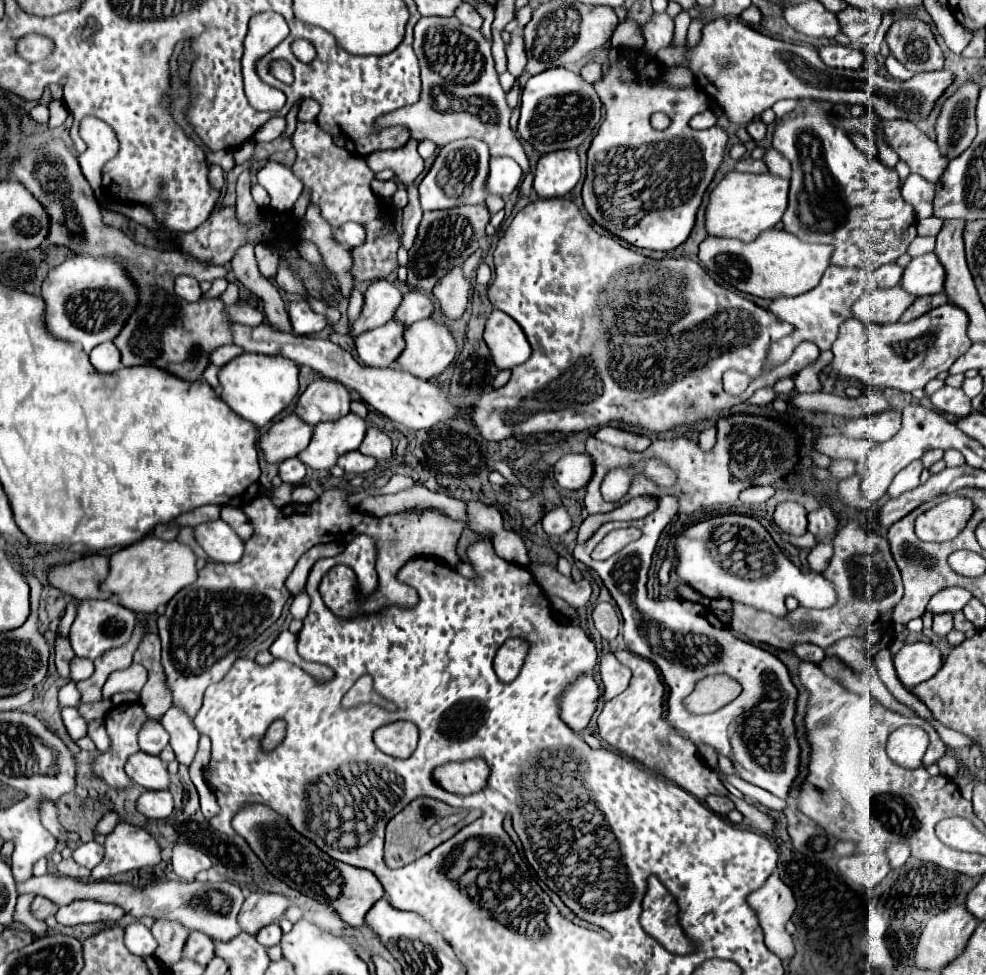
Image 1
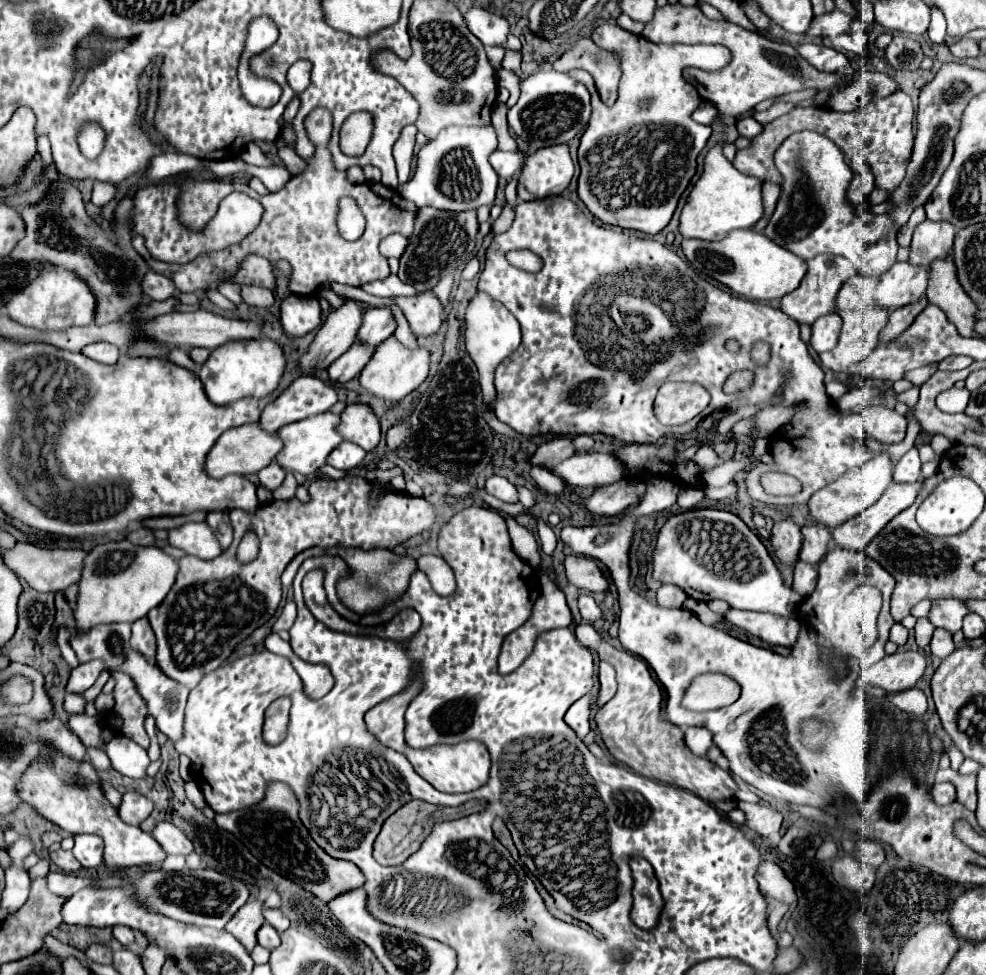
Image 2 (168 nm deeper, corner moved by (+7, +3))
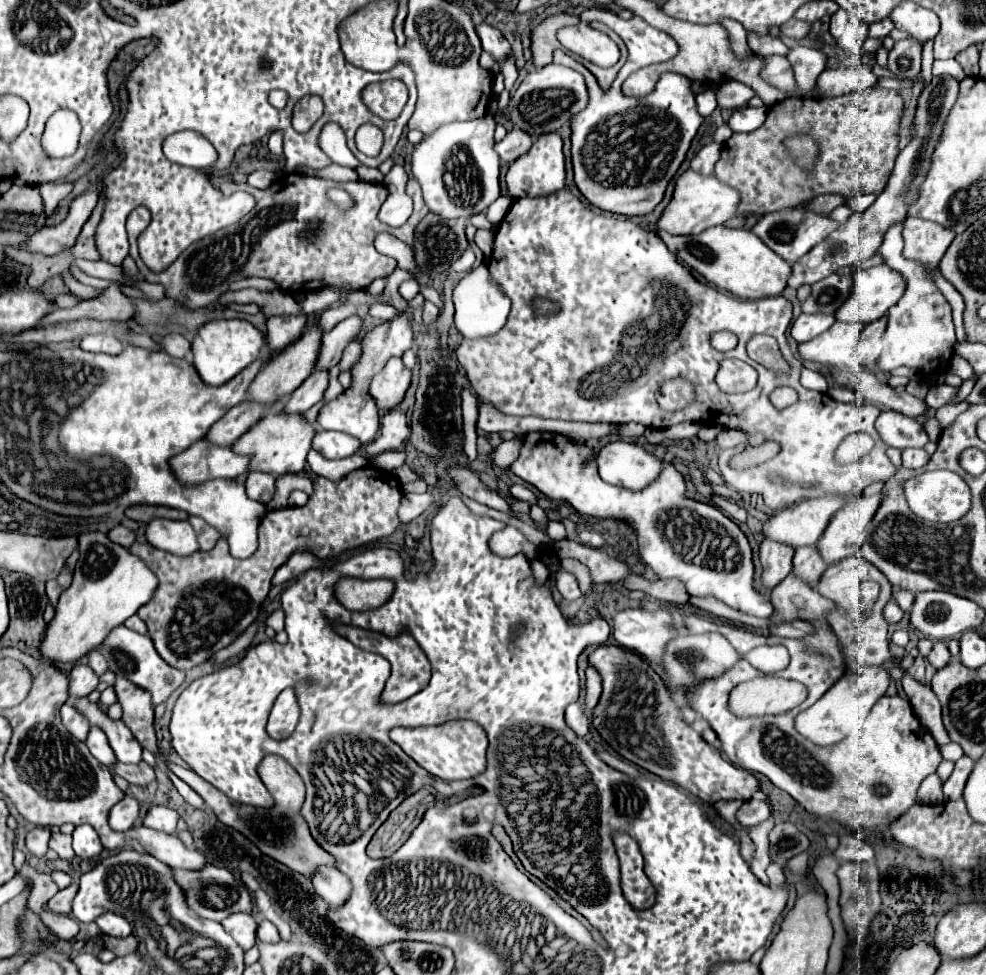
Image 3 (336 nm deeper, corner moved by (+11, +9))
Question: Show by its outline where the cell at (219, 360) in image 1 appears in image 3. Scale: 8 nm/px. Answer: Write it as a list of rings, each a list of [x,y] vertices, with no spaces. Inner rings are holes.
[[[168,333],[168,335],[164,335],[162,345],[164,345],[164,349],[166,349],[168,355],[180,357],[180,359],[184,359],[188,355],[188,351],[192,349],[192,343],[184,335],[180,335],[180,333]]]

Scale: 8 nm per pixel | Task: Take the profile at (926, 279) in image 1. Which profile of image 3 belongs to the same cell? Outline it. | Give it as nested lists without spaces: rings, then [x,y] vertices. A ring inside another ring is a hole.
[[[876,265],[860,269],[856,273],[854,291],[850,299],[836,311],[838,321],[868,325],[880,319],[904,293],[904,277],[888,269],[888,265]]]

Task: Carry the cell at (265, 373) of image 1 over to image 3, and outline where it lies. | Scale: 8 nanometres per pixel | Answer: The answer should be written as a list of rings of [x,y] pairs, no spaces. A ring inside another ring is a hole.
[[[220,319],[202,325],[192,339],[192,353],[194,353],[194,367],[206,385],[218,387],[228,383],[248,365],[260,359],[260,351],[264,349],[266,339],[264,335],[248,321],[242,319]]]

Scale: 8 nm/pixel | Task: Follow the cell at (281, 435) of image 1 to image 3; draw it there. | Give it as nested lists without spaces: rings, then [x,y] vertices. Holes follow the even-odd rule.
[[[202,439],[198,441],[196,445],[188,447],[186,451],[182,451],[180,455],[172,457],[170,459],[170,467],[172,471],[176,473],[176,477],[180,479],[180,483],[184,485],[196,485],[196,483],[204,483],[204,481],[210,481],[210,479],[234,479],[238,475],[244,475],[248,473],[248,461],[252,457],[248,455],[238,455],[232,445],[216,445],[216,443],[210,443],[208,439]]]

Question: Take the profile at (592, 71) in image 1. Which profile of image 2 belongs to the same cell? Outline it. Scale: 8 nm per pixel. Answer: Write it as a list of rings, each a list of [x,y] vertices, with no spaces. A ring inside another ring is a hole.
[[[580,37],[560,59],[554,61],[552,67],[562,73],[568,73],[570,69],[586,69],[594,77],[604,105],[614,105],[621,77],[620,61],[615,54],[600,49],[590,37]]]

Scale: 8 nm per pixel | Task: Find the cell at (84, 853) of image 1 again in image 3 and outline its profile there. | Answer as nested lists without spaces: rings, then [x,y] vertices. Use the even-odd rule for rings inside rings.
[[[78,825],[72,837],[74,837],[74,851],[80,859],[92,859],[100,855],[102,843],[98,833],[90,825]]]

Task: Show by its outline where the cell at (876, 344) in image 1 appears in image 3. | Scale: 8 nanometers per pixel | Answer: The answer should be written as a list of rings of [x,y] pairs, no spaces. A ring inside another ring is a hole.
[[[802,313],[792,329],[790,329],[790,335],[798,341],[798,343],[806,343],[814,337],[818,337],[820,333],[824,333],[828,327],[832,327],[834,323],[834,315],[822,315],[822,313],[814,313],[814,315],[808,315],[808,313]]]

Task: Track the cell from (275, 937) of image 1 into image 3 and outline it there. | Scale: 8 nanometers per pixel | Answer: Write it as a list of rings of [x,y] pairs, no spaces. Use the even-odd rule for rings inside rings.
[[[262,919],[258,925],[258,939],[262,943],[276,943],[276,941],[280,941],[280,935],[278,935],[278,929],[270,921]]]

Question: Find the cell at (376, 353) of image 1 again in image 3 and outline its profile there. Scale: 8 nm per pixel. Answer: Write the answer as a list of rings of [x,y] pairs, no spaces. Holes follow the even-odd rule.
[[[320,369],[314,371],[294,393],[284,411],[288,413],[304,413],[314,403],[318,403],[324,397],[324,391],[328,389],[328,371]]]

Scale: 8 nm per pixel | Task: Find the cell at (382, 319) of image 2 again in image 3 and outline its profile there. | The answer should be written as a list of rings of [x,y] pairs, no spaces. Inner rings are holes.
[[[352,315],[344,321],[340,321],[332,331],[328,331],[322,339],[324,345],[320,349],[316,369],[332,369],[334,365],[338,365],[346,345],[360,339],[362,325],[364,325],[364,319],[358,317],[358,315]]]

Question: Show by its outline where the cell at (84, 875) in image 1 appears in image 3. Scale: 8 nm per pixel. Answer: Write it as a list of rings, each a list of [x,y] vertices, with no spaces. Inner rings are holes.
[[[62,833],[52,835],[50,849],[54,849],[60,859],[68,859],[68,861],[74,859],[74,849],[72,849],[72,837],[70,835],[62,835]]]

